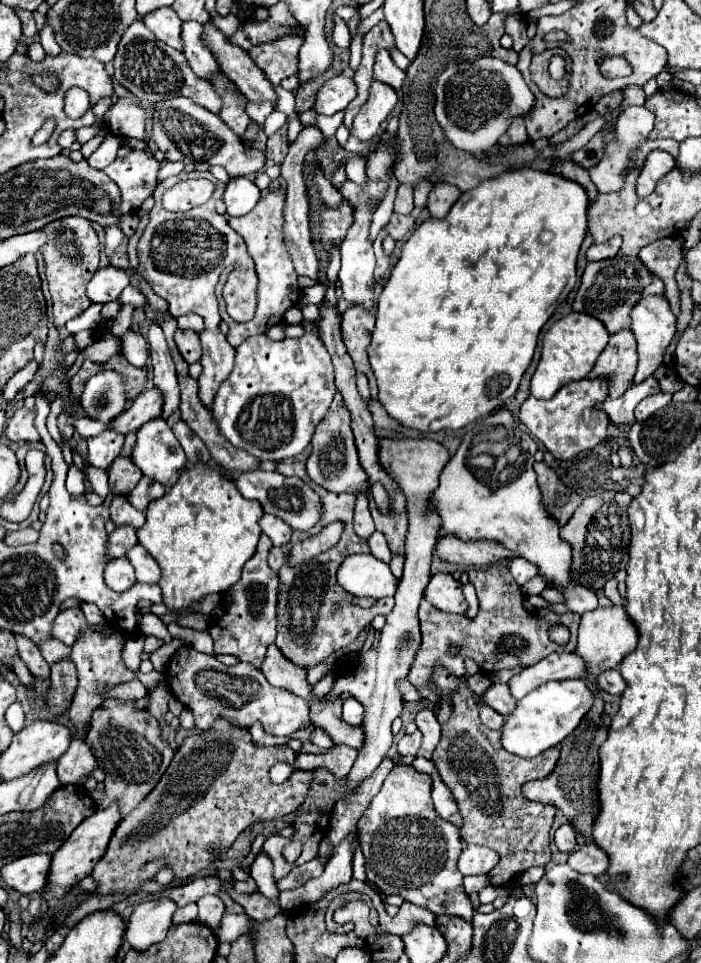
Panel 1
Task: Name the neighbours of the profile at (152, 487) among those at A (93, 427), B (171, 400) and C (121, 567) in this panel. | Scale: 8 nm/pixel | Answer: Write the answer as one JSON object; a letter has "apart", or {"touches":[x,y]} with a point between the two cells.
{"A":"apart","B":"apart","C":"apart"}

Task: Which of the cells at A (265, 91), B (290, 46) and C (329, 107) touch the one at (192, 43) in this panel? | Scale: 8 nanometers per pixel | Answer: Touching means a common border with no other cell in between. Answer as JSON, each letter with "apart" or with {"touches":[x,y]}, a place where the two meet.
{"A":{"touches":[210,49]},"B":"apart","C":"apart"}

